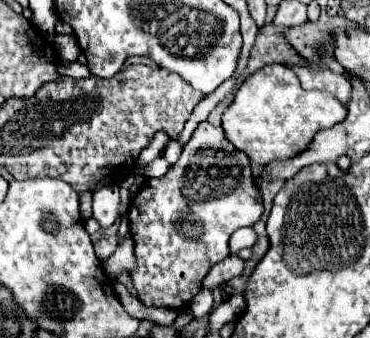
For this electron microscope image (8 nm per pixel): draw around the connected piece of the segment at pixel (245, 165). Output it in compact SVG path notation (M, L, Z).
M207 121L199 123L189 143L183 147L179 161L159 179L147 179L141 191L131 201L131 235L135 239L135 259L137 269L131 273L133 285L143 305L165 307L165 309L185 309L191 299L201 291L203 277L209 269L229 255L229 235L245 225L259 221L263 213L261 193L253 181L249 157L229 143L221 127Z

